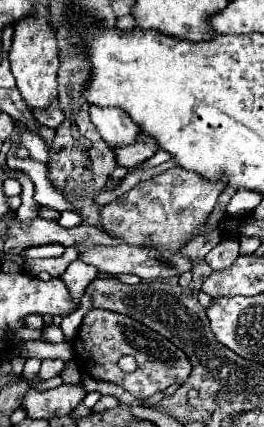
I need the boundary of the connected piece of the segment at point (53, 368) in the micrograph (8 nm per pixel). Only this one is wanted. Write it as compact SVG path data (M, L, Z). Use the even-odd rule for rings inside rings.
M43 360L41 364L41 370L39 370L39 376L31 382L39 382L39 380L47 380L47 378L53 378L57 374L61 374L65 362L63 360Z

